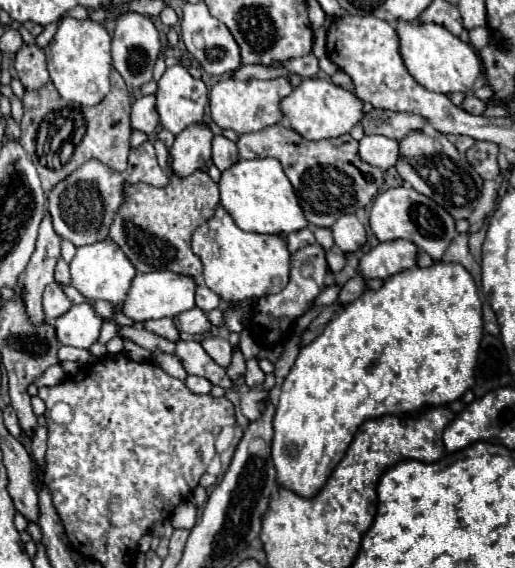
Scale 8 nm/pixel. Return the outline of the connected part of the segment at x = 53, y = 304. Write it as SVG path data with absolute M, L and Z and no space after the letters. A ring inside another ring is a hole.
M50 283L44 291L42 307L44 307L46 321L52 321L52 319L64 315L72 307L72 303L66 299L66 295L62 295L62 289L56 283Z

